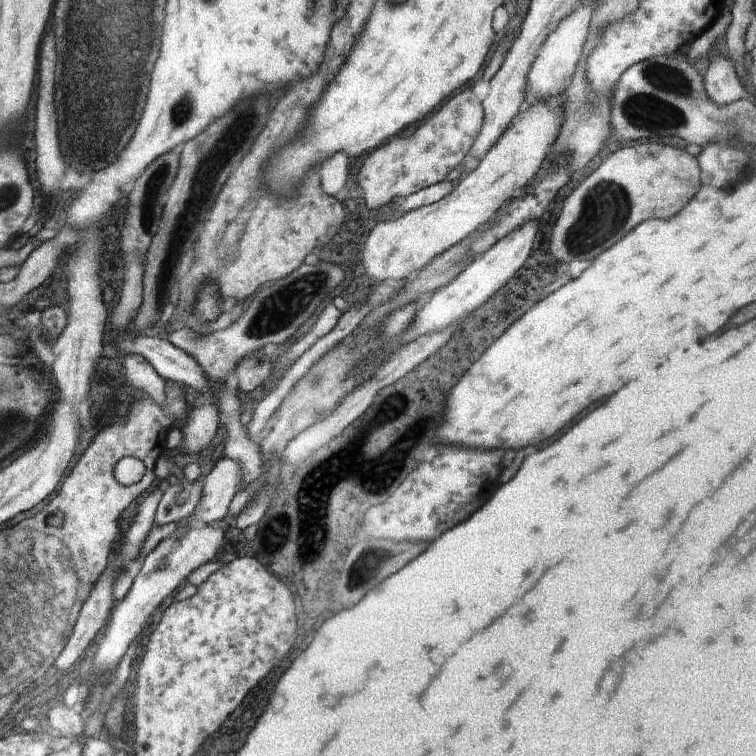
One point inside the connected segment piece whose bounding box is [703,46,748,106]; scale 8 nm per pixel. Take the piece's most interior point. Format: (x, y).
(722, 84)

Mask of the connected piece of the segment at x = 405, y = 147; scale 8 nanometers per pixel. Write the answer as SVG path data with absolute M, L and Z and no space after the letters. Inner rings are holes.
M472 89L450 98L437 112L432 112L415 132L406 138L395 136L368 152L358 170L357 181L364 192L363 209L378 210L396 198L404 198L423 188L444 181L472 148L483 123L481 98Z

